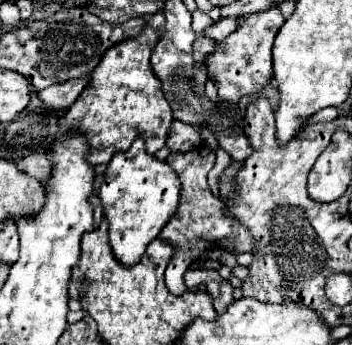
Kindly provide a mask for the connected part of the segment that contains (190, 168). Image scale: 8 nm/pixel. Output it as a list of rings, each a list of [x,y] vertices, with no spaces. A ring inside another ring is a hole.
[[[201,147],[187,151],[187,153],[171,153],[167,157],[167,163],[171,165],[171,169],[179,175],[181,181],[181,199],[179,199],[179,207],[175,211],[175,215],[169,219],[169,223],[163,227],[163,231],[159,233],[161,241],[171,243],[175,255],[171,257],[171,263],[167,265],[165,271],[165,281],[167,287],[173,295],[181,295],[187,287],[183,281],[185,271],[189,269],[189,265],[193,261],[197,261],[207,249],[213,249],[221,239],[229,239],[231,241],[231,253],[243,253],[243,251],[251,251],[253,239],[249,235],[249,231],[233,217],[227,217],[223,213],[225,203],[215,197],[207,185],[207,173],[211,171],[213,163],[215,163],[215,151],[209,147]]]

